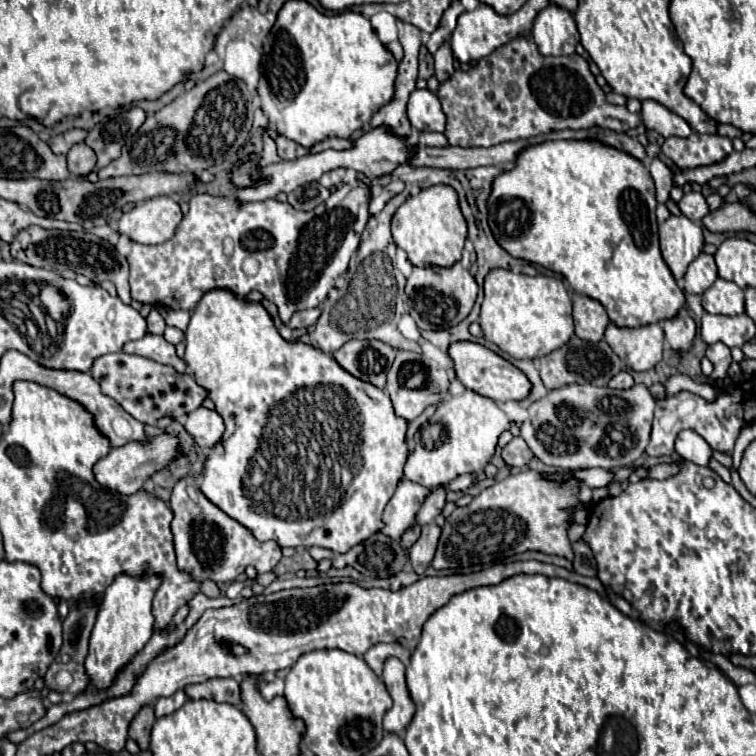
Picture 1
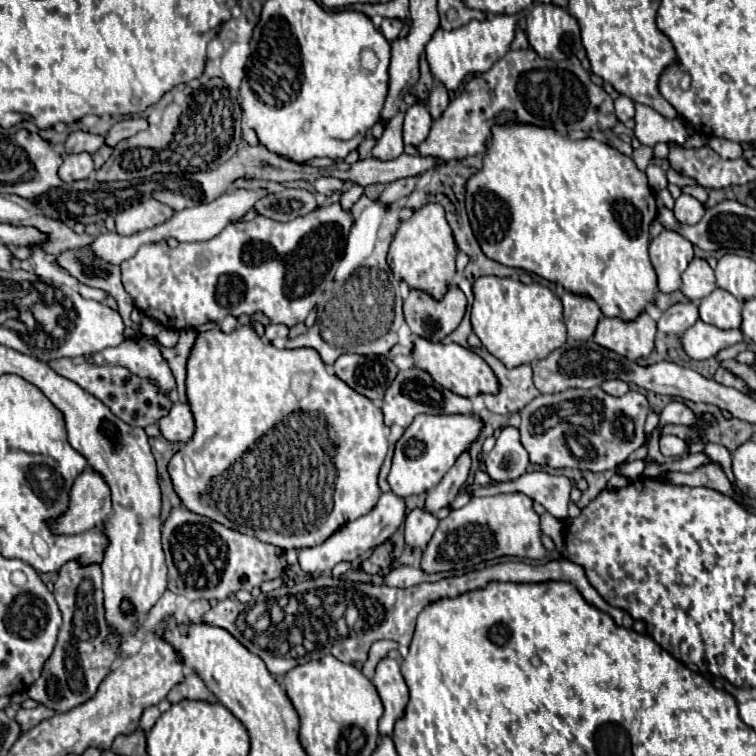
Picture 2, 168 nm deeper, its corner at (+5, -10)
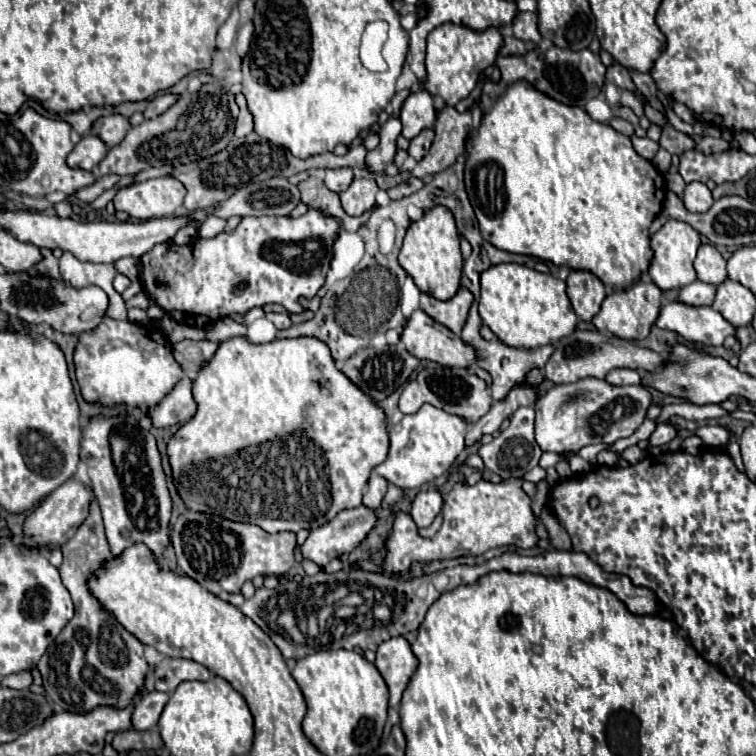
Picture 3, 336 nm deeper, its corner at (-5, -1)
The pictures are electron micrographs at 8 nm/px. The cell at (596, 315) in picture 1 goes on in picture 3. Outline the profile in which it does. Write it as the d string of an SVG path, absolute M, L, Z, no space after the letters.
M571 271L567 277L567 295L577 317L589 323L607 297L607 287L589 271Z

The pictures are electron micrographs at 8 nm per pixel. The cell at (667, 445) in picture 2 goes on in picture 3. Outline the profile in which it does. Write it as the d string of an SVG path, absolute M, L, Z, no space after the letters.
M667 423L667 425L657 425L657 429L655 429L653 435L649 437L649 443L651 443L651 447L657 447L657 445L665 445L665 443L673 441L675 437L677 437L677 429L675 429L671 423Z

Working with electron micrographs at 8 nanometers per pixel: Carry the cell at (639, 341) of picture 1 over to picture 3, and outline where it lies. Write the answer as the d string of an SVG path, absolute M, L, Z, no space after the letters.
M637 281L633 287L629 287L625 291L609 293L601 305L601 311L595 315L593 325L603 333L609 331L611 335L621 337L621 339L641 341L651 333L651 327L657 321L659 311L661 311L661 289L655 283Z

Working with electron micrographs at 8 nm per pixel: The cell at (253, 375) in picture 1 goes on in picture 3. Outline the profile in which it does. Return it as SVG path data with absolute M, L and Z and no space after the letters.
M231 337L219 343L215 355L201 365L197 379L193 381L193 397L197 401L195 417L187 421L183 429L179 429L167 445L169 461L173 467L173 481L181 499L191 511L203 511L211 515L221 515L231 521L253 523L267 533L279 533L279 531L297 533L301 529L311 531L329 523L339 511L359 507L371 471L379 463L383 463L389 453L389 431L383 409L335 367L329 347L317 337L275 339L271 343L251 343L245 337Z

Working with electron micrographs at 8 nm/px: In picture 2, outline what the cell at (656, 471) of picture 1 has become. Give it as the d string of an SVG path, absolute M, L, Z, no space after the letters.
M709 462L693 472L671 472L665 476L671 484L687 484L687 486L709 486L713 490L719 490L727 496L733 496L737 500L741 500L733 488L731 488L731 482L729 478L725 476L723 468L717 464L717 462Z

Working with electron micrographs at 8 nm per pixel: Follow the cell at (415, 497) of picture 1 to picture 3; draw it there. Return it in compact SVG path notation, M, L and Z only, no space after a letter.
M357 507L339 513L327 525L313 529L301 547L303 557L325 567L333 557L351 553L375 529L377 513L371 507Z

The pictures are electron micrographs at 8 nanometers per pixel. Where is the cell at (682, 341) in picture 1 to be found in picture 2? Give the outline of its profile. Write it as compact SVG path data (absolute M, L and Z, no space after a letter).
M683 302L669 306L657 320L661 334L681 334L699 320L699 308L695 302Z

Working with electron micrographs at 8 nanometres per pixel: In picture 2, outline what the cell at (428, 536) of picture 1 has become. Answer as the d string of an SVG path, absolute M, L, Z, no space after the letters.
M415 508L409 510L405 516L405 542L413 548L413 550L423 550L427 546L427 542L431 540L435 528L437 528L437 516L429 514L425 508Z

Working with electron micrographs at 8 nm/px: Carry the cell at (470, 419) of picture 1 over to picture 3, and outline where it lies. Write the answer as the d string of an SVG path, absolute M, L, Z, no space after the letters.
M423 405L417 413L405 415L401 423L389 427L389 457L375 467L389 483L401 489L415 489L425 483L431 483L445 475L455 459L463 453L463 433L467 421L459 415L451 415L433 405Z

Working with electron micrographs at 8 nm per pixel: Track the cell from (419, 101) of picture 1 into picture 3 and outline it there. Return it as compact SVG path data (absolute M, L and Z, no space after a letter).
M427 91L411 93L401 107L401 123L403 123L401 135L407 139L417 137L423 129L435 125L435 117L437 113L433 107L433 97Z

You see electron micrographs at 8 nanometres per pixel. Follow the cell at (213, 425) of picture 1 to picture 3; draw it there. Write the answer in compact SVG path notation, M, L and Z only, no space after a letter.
M183 377L175 389L149 411L155 427L169 427L169 425L183 425L187 423L197 411L197 403L193 401L191 393L191 379Z

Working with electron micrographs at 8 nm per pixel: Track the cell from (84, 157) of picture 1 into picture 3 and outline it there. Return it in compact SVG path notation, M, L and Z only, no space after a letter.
M83 135L81 141L73 147L73 151L67 157L67 165L71 169L83 169L91 171L95 165L101 163L101 159L107 155L107 147L99 137L95 135Z

